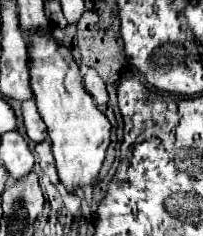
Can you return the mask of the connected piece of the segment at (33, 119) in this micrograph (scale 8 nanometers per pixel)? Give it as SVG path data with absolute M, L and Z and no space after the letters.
M32 98L22 102L22 114L24 114L24 126L26 126L28 138L34 142L46 140L46 124L42 122L42 118L36 110L36 102Z

